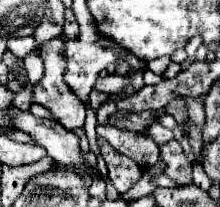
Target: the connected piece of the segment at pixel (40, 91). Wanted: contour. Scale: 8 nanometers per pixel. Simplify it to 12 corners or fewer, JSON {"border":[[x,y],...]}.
{"border":[[61,38],[45,44],[33,102],[67,130],[81,130],[85,106],[63,82]]}

